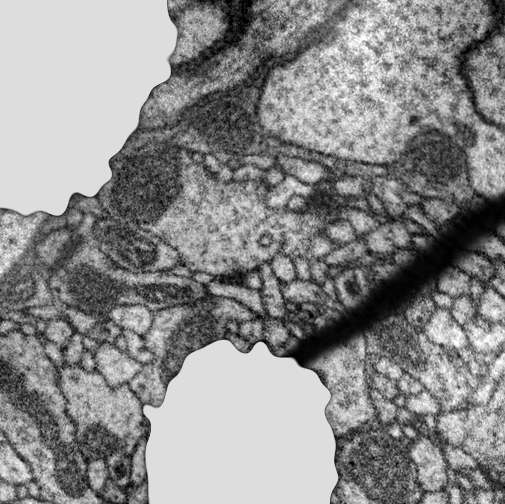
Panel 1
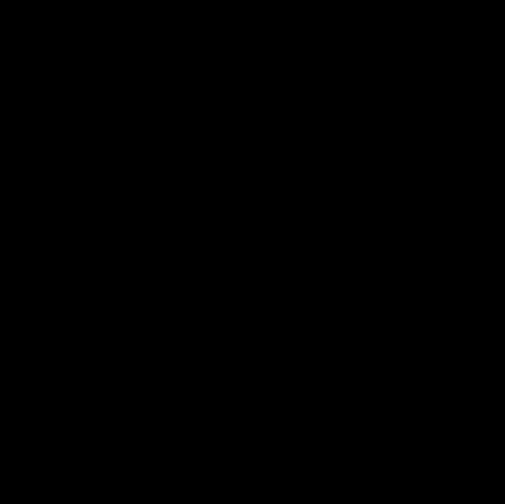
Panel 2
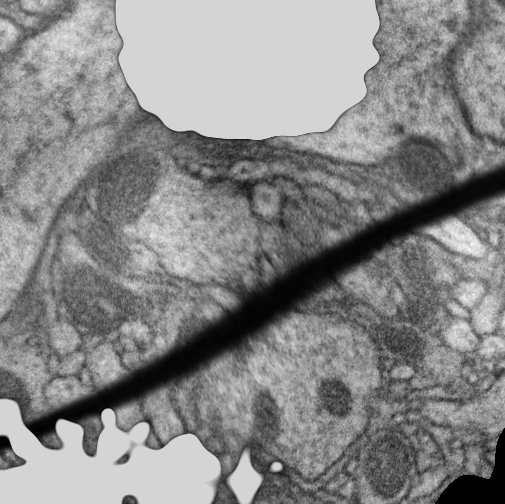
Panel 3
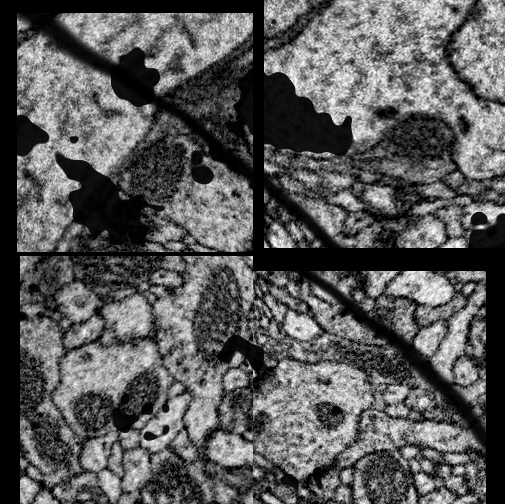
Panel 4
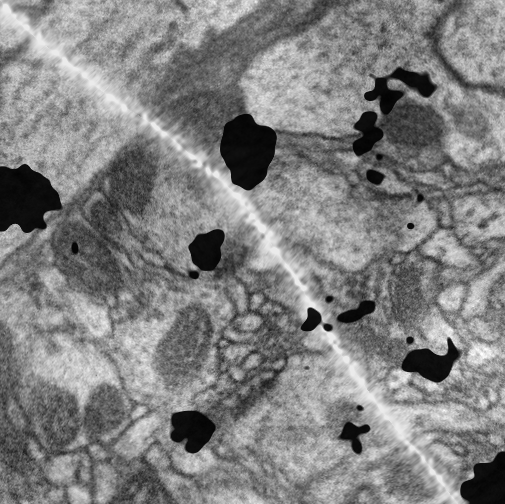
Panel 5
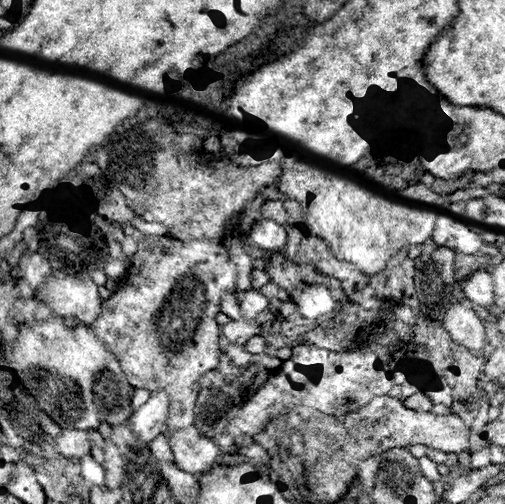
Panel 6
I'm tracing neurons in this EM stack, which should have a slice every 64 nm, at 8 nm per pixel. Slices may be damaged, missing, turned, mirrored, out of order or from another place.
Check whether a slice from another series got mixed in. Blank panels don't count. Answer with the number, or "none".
none

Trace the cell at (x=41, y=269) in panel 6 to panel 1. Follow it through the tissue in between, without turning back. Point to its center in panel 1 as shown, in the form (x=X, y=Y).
(x=58, y=331)

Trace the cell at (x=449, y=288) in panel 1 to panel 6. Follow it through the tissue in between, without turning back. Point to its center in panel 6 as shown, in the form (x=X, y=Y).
(x=479, y=289)

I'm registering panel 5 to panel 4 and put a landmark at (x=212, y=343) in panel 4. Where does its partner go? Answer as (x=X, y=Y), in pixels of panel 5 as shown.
(x=175, y=374)

